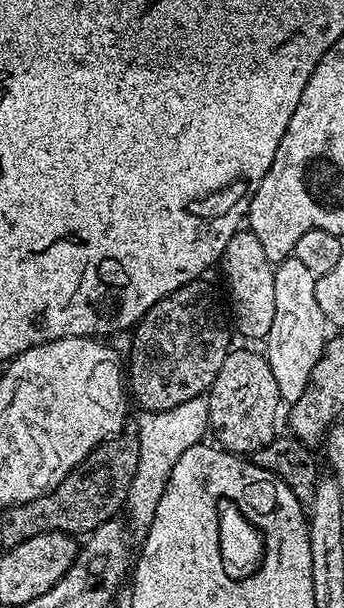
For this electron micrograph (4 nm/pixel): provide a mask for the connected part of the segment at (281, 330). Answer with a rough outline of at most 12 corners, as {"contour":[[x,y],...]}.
{"contour":[[291,256],[274,266],[276,312],[264,353],[278,397],[308,388],[328,323],[316,278]]}

